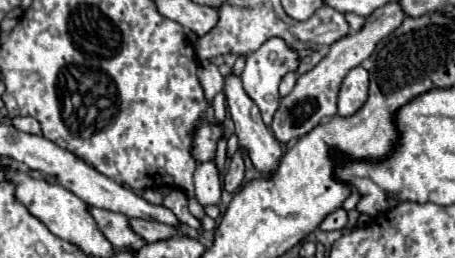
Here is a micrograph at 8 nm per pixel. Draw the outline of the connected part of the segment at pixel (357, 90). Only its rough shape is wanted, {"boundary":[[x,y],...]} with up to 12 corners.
{"boundary":[[353,68],[339,90],[339,116],[355,114],[367,98],[369,74]]}

